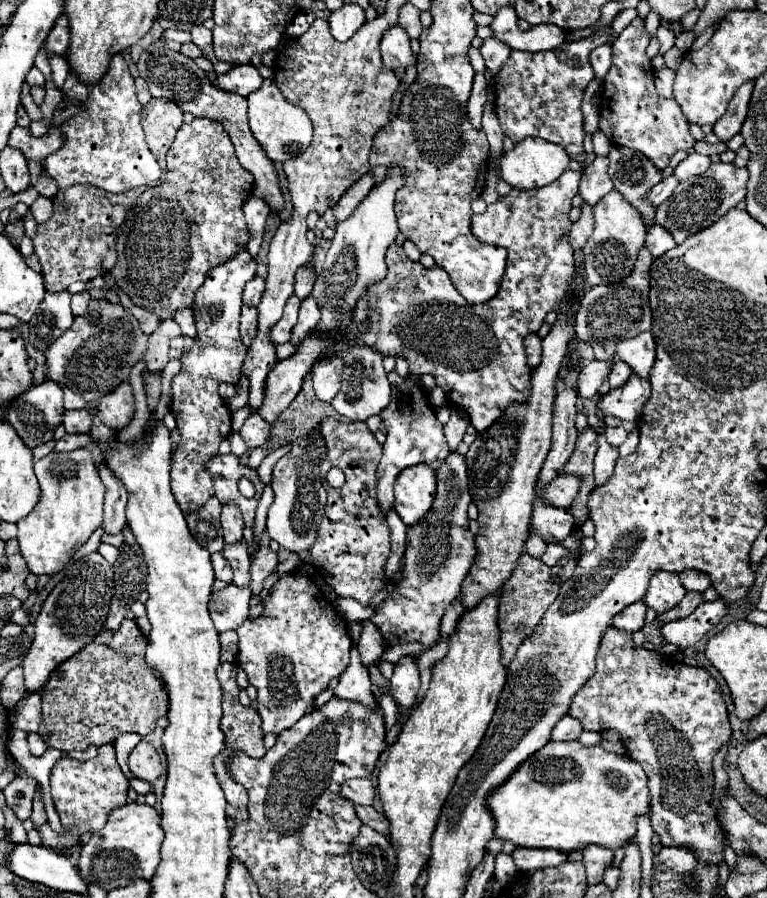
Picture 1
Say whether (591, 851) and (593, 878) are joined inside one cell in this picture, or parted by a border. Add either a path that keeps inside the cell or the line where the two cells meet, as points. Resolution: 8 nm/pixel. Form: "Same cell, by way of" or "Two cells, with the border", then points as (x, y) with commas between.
Same cell, by way of (601, 863)

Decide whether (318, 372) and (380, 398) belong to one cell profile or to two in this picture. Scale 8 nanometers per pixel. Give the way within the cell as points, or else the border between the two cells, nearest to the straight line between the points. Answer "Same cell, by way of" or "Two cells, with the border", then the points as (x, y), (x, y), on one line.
Two cells, with the border (331, 403), (340, 391), (343, 369), (345, 368), (345, 362), (340, 356)

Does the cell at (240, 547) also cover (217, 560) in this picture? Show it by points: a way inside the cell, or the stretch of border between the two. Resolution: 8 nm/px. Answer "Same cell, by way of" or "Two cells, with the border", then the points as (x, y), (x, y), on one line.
Two cells, with the border (221, 552), (222, 556), (225, 558), (225, 561), (227, 561), (227, 563), (230, 563), (231, 569), (233, 570), (232, 583)

